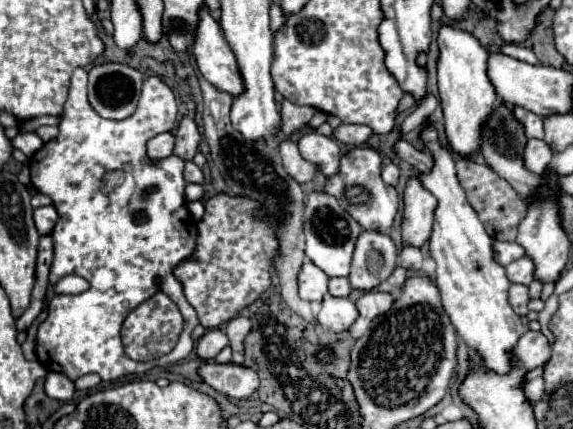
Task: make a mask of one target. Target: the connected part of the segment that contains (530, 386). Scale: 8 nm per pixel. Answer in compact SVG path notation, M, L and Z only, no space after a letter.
M537 377L537 379L531 379L527 385L525 385L525 395L531 403L539 401L541 395L543 395L543 379Z

